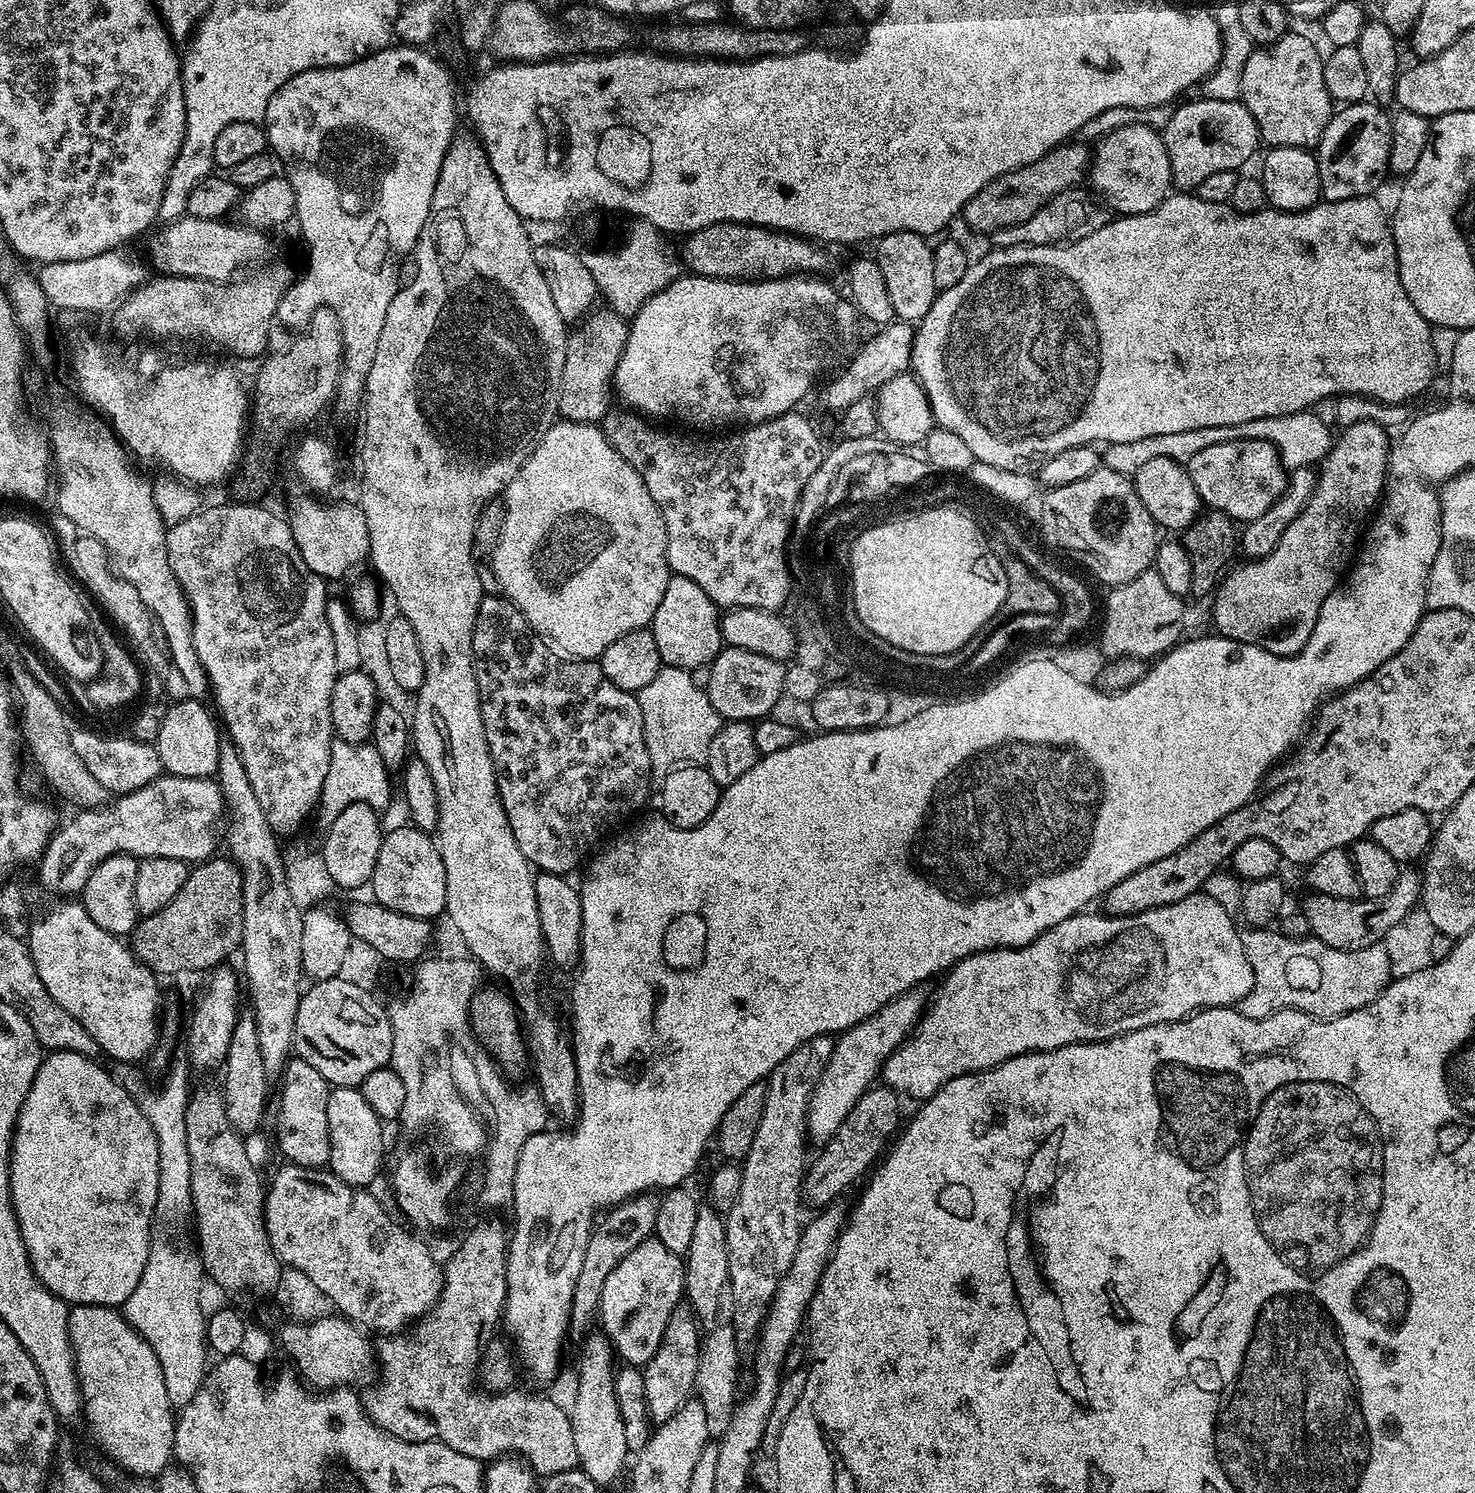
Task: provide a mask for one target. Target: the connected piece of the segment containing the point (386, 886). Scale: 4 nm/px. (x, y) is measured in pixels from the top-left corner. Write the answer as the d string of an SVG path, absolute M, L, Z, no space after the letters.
M415 826L408 828L396 828L385 835L382 846L378 850L378 862L374 866L374 874L370 881L370 889L374 895L375 903L386 906L395 912L401 912L407 916L423 916L436 918L446 909L446 866L440 857L437 841L427 832Z

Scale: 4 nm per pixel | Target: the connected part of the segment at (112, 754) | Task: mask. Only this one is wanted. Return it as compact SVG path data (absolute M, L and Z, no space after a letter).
M76 726L72 728L72 745L78 758L86 762L86 770L90 770L90 774L94 774L94 778L98 778L98 782L102 782L110 794L125 796L134 790L142 790L142 786L154 782L162 775L158 750L155 743L147 740L133 740L128 734L99 736L88 728Z

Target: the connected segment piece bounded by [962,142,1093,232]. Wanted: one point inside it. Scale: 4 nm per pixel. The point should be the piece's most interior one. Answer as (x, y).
(1006, 201)

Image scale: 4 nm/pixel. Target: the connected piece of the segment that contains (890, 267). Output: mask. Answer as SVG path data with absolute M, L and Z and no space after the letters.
M913 232L886 234L875 241L874 259L882 270L886 281L886 291L894 305L896 320L900 322L919 322L934 306L938 289L934 286L933 245L927 239Z

